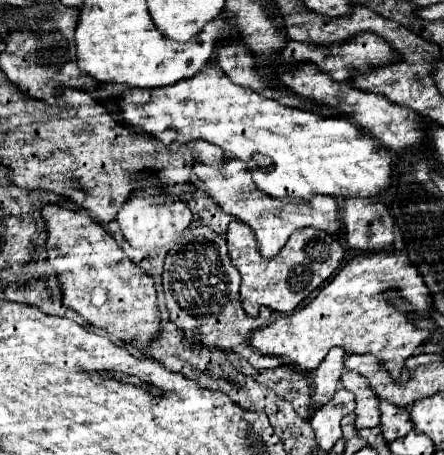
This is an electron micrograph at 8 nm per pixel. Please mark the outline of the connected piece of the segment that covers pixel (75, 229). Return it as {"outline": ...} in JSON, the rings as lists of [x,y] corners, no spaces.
{"outline":[[[50,203],[42,207],[42,219],[46,221],[46,261],[56,269],[56,279],[62,291],[62,303],[70,309],[74,309],[78,315],[82,315],[92,327],[106,331],[108,335],[118,337],[126,347],[144,351],[160,337],[160,311],[156,305],[156,289],[154,279],[146,275],[136,263],[130,259],[118,259],[114,257],[114,249],[118,249],[118,243],[110,233],[106,233],[104,225],[98,225],[88,215],[62,207],[58,203]]]}

